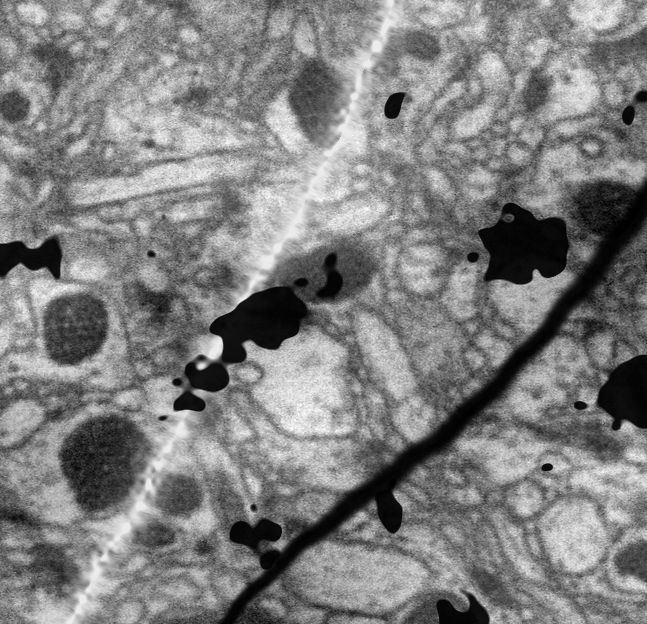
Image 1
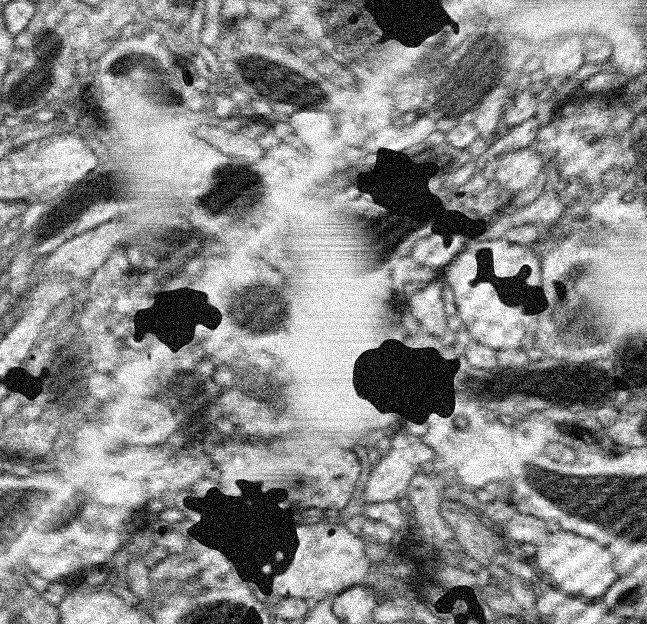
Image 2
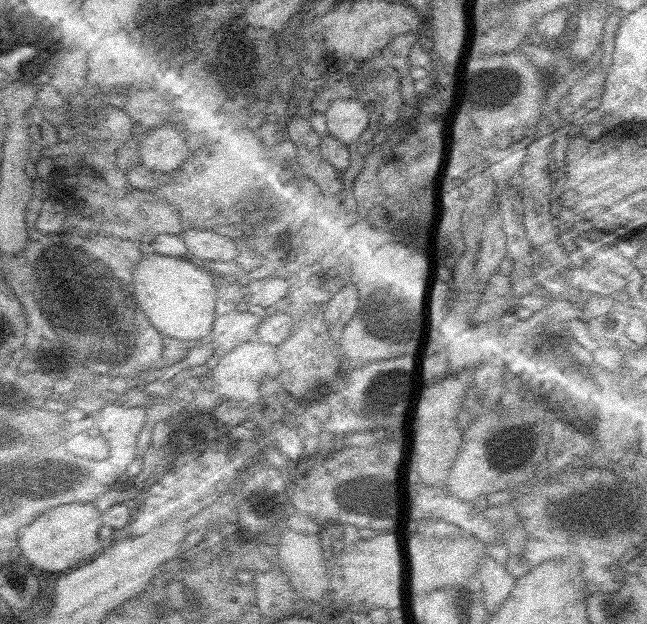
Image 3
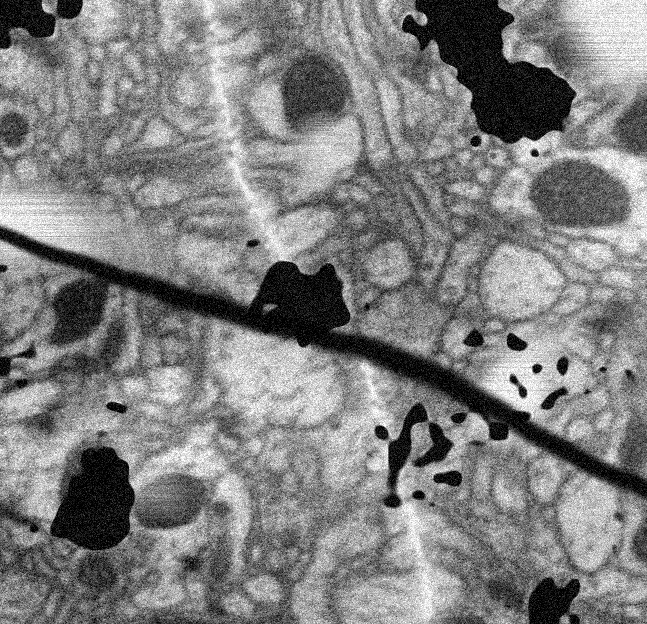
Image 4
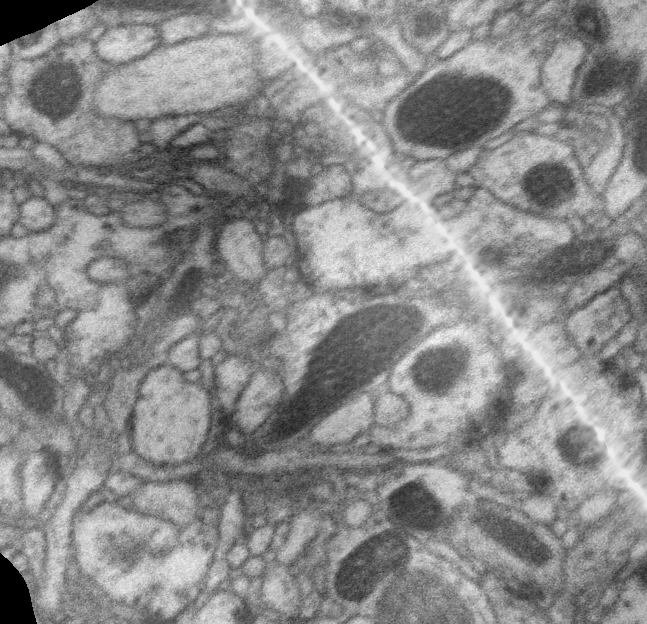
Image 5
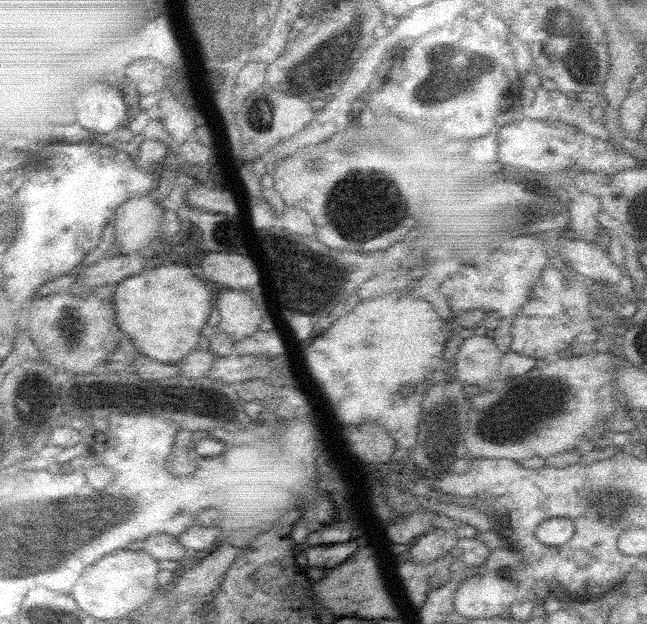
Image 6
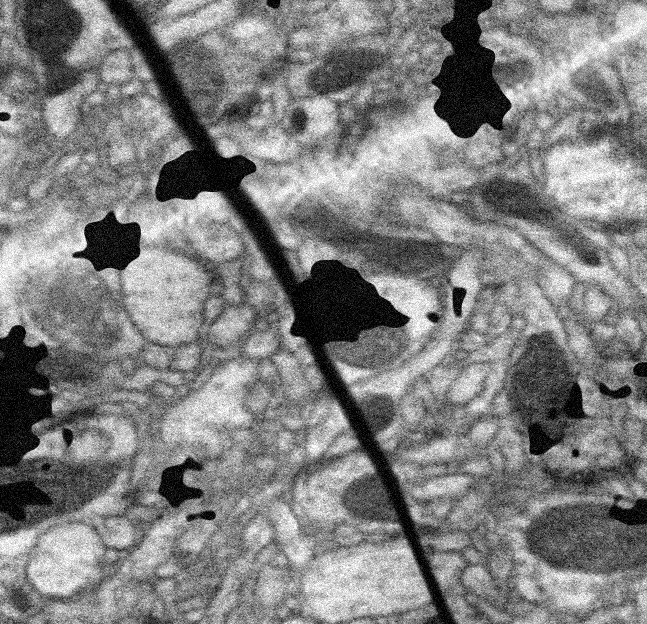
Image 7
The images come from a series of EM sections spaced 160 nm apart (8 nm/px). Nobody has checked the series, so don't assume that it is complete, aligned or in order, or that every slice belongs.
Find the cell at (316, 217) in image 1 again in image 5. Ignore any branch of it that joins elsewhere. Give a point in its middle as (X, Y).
(341, 425)

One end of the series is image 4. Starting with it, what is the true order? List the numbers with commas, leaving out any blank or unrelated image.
4, 1, 5, 6, 2, 7, 3

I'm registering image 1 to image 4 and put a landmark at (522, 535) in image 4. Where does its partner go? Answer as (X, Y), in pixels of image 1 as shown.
(508, 538)

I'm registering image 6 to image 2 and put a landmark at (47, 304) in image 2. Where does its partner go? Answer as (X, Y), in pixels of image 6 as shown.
(567, 283)

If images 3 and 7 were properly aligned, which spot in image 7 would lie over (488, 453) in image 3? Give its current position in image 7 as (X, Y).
(499, 479)

